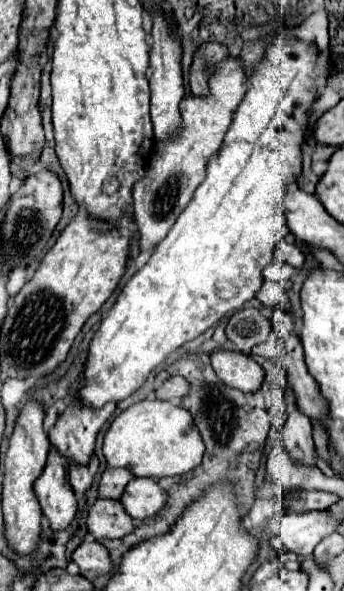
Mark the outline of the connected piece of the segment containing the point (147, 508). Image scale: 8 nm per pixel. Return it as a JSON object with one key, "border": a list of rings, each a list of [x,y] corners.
{"border":[[[135,477],[129,481],[121,497],[121,503],[135,521],[143,521],[147,517],[157,515],[157,511],[165,507],[167,499],[169,499],[169,493],[155,479]]]}

